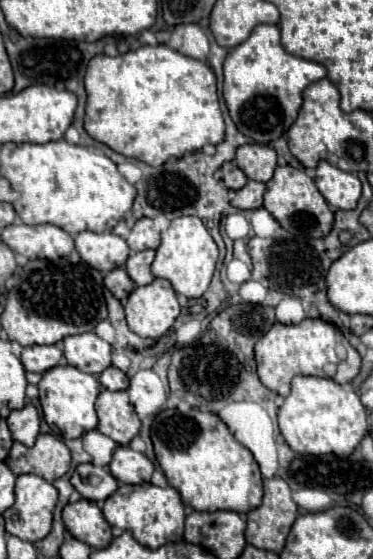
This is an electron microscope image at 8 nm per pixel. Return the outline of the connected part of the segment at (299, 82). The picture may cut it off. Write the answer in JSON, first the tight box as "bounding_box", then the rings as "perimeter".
{"bounding_box":[223,24,327,144],"perimeter":[[[259,24],[251,36],[235,46],[223,64],[223,98],[237,130],[257,144],[269,144],[281,138],[295,122],[301,108],[301,92],[325,78],[327,70],[319,62],[289,54],[279,42],[279,28]]]}

